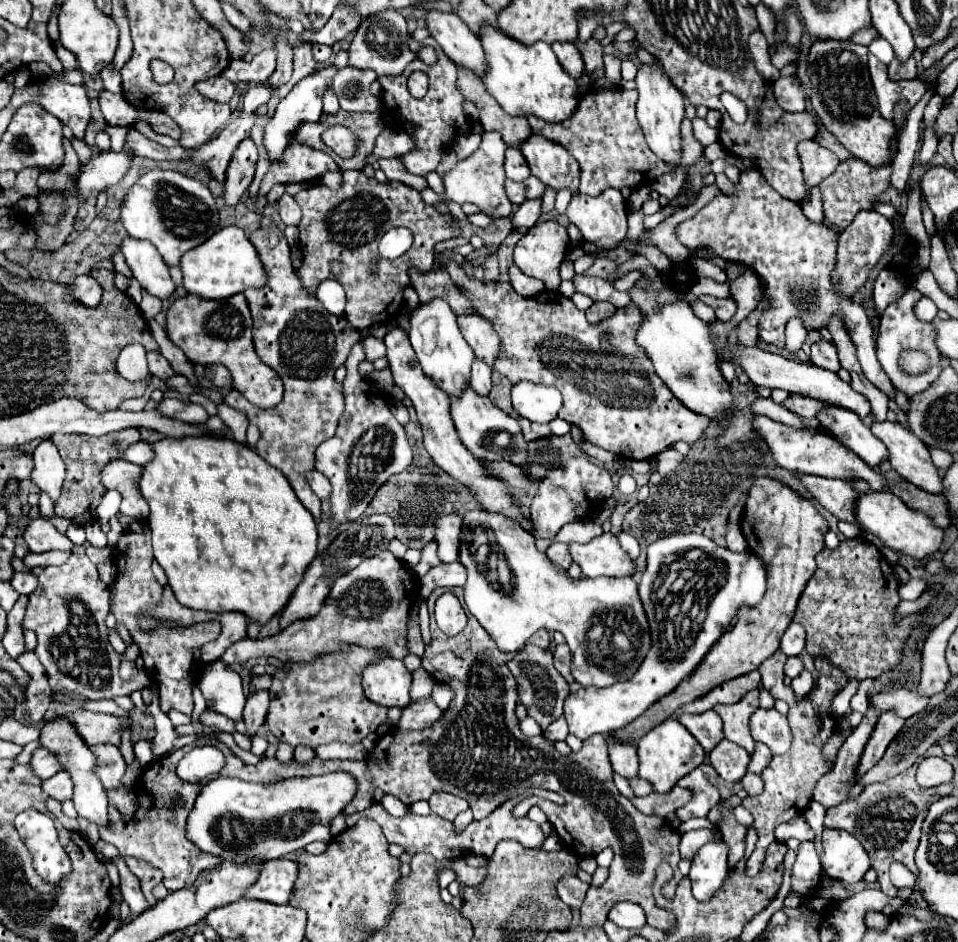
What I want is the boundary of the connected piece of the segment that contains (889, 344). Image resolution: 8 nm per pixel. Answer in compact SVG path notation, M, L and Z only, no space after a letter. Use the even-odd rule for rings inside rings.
M911 290L911 294L903 296L901 302L893 304L893 306L887 306L885 314L883 314L883 320L881 320L881 326L879 326L879 338L877 338L877 358L885 370L885 374L891 378L893 386L899 388L901 392L905 392L905 396L913 396L925 388L929 388L929 384L933 384L939 376L939 360L941 360L941 354L933 342L933 326L929 322L919 322L915 316L913 316L913 304L921 298L923 294L917 292L917 290ZM905 350L925 350L927 358L931 358L931 368L925 372L925 374L905 374L905 370L901 370L899 366L899 358L901 358L901 352Z

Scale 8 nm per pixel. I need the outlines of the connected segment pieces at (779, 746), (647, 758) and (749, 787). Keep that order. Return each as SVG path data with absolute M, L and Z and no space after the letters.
M757 708L751 714L751 736L753 740L767 744L773 754L789 752L793 742L787 718L775 708Z
M665 720L641 738L641 742L637 744L637 756L639 756L639 776L651 782L655 792L667 792L675 786L677 778L683 778L705 760L705 750L701 750L697 738L693 738L693 734L689 734L689 730L681 726L681 722Z
M745 774L743 780L743 790L749 794L749 796L759 796L763 792L763 782L761 782L761 776L759 774Z

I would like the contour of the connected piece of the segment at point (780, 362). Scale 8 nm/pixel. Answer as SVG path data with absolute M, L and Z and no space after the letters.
M739 342L737 344L727 344L723 350L717 350L717 356L719 356L719 360L739 362L739 366L751 378L753 384L767 386L767 388L783 388L787 392L797 392L797 394L803 394L803 396L811 396L811 398L817 398L817 400L825 400L825 402L835 404L835 406L845 406L845 408L853 410L855 414L859 414L861 418L865 418L871 412L869 400L865 400L863 394L855 392L835 372L817 368L815 364L807 364L807 362L783 358L781 354L765 352L765 350L757 348L757 346L755 348L747 348L743 344L739 344Z

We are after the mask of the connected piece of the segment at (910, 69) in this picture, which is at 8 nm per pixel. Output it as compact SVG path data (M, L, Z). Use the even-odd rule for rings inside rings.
M909 56L905 62L899 58L893 58L893 62L889 64L889 78L911 80L915 76L917 76L917 64L915 64L913 56Z

